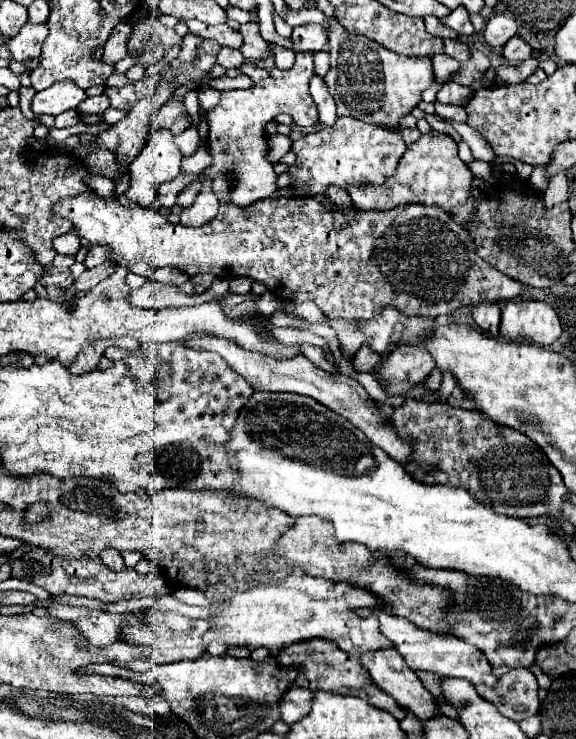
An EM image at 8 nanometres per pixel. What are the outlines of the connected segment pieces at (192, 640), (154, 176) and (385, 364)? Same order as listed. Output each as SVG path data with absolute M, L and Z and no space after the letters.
M145 610L143 616L147 616L147 620L139 620L139 624L123 624L123 640L135 646L149 646L153 650L153 662L159 664L179 662L205 654L201 636L209 628L207 620L189 620L173 612L157 612L157 610Z
M159 128L151 134L151 138L145 142L145 146L139 150L137 158L131 162L129 166L129 172L131 172L131 186L129 190L125 192L125 196L129 200L135 200L139 202L141 206L149 208L151 202L155 200L157 196L157 190L163 182L169 182L173 180L179 172L181 172L181 152L175 144L175 136L171 130L167 128Z
M401 344L381 362L377 382L383 386L387 396L399 396L421 384L433 368L435 362L425 350Z

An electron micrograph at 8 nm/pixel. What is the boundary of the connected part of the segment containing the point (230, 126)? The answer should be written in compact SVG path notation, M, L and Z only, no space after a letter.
M297 54L297 62L291 70L279 70L279 68L257 68L253 64L243 64L239 68L243 74L249 74L249 78L255 82L249 90L227 90L221 92L219 104L207 114L209 122L209 136L207 146L213 156L213 164L197 176L177 198L177 204L187 208L197 198L201 186L205 180L213 180L219 174L225 174L231 182L231 202L235 206L249 206L261 198L271 196L277 192L277 174L273 170L273 164L267 160L267 136L265 126L275 120L281 112L291 114L295 124L301 126L315 126L319 122L315 102L309 94L309 80L315 74L313 70L313 56L311 54Z

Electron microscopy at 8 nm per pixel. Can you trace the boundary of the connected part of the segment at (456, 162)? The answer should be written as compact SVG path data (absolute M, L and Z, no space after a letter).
M441 132L423 134L415 144L407 148L403 158L397 164L395 176L389 176L381 186L351 186L347 188L353 204L357 208L375 208L375 210L389 210L399 204L407 202L421 202L433 204L443 210L449 210L457 204L465 204L467 196L471 194L471 180L473 174L469 172L467 164L461 162L457 156L457 144L451 136Z

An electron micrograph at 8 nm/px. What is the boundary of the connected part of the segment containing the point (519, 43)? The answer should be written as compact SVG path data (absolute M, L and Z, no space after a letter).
M513 36L503 46L503 56L511 62L523 62L523 60L529 60L533 56L533 48L521 36Z

